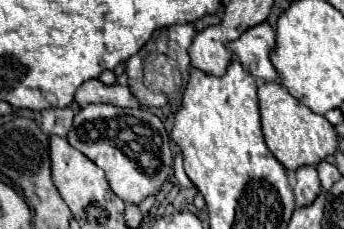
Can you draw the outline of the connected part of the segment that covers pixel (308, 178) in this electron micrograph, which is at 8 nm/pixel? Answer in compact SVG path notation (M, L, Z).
M299 167L295 173L295 207L311 205L321 193L321 183L315 167Z

